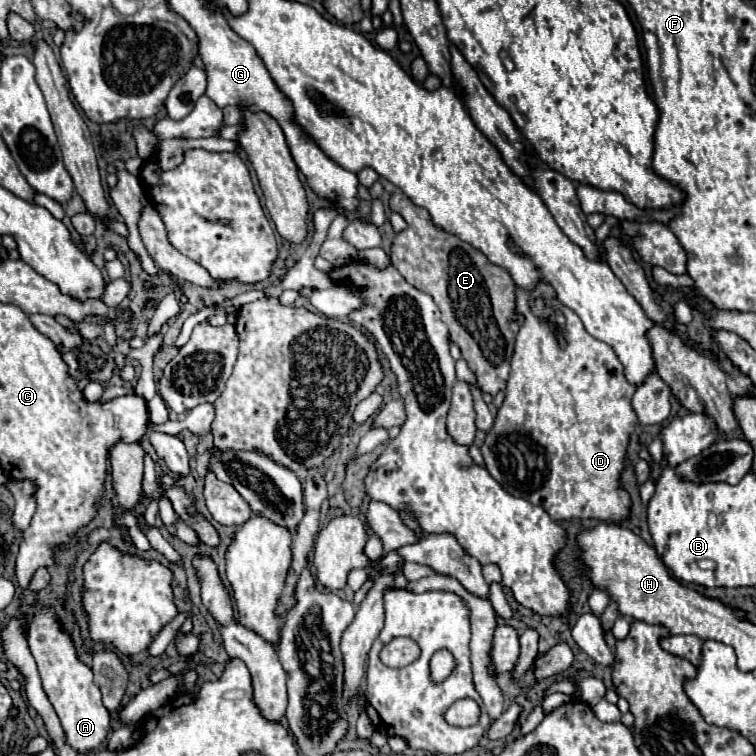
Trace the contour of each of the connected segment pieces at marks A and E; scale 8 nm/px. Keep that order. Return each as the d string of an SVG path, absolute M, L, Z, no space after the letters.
M43 608L33 616L29 648L37 662L45 694L61 718L61 726L65 730L65 742L77 754L89 754L97 750L107 738L107 732L111 728L111 716L107 714L107 708L101 702L101 694L93 682L91 668L87 668L77 658L73 642L65 632L61 632L61 624L51 608Z
M395 190L389 208L397 214L403 216L407 222L407 228L399 232L391 244L391 264L401 272L401 276L413 284L417 290L427 292L433 296L435 304L441 308L441 320L449 328L449 340L461 348L461 354L469 366L469 370L475 374L477 384L483 392L489 392L495 396L499 390L505 390L507 378L509 378L509 362L513 356L513 344L515 344L515 334L519 328L519 318L515 320L515 282L509 276L509 272L493 262L489 258L473 248L469 242L461 240L455 234L445 232L443 228L435 226L431 222L431 216L427 210L415 206L401 190Z

